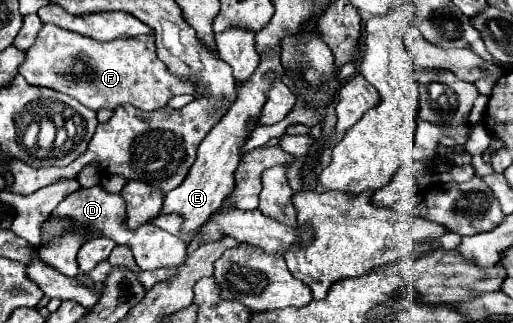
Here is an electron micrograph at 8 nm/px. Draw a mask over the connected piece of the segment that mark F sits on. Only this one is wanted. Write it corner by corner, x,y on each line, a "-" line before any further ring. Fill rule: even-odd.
42,24
36,42
26,50
26,60
18,72
30,84
64,92
90,110
114,110
124,104
138,106
140,110
156,110
166,106
168,98
176,94
192,94
194,98
206,96
198,82
184,82
184,78
176,78
176,74
172,74
164,62
158,60
152,34
126,40
96,42
94,38
62,30
56,24
-
76,60
78,72
74,72

